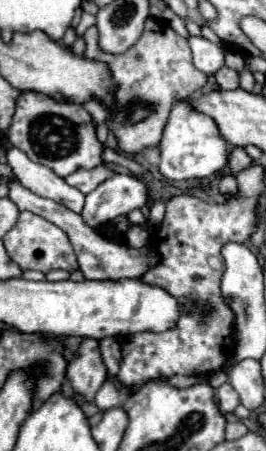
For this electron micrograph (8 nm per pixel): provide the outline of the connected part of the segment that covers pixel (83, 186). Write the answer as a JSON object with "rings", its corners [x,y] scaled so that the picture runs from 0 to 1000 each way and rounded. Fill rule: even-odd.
{"rings":[[[376,364],[376,368],[346,373],[346,377],[286,377],[286,386],[263,386],[263,390],[248,395],[248,404],[256,404],[263,412],[286,412],[301,426],[331,430],[331,426],[346,426],[368,408],[383,408],[391,399],[406,399],[406,395],[429,390],[429,386],[436,386],[436,381],[429,381],[421,373],[406,373],[398,364]]]}

